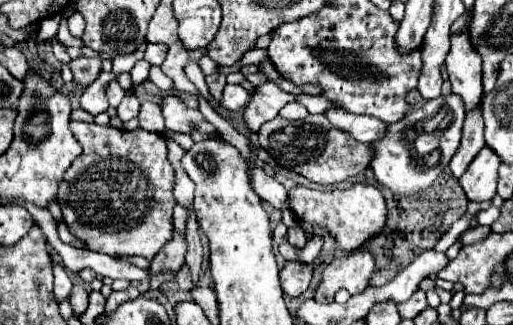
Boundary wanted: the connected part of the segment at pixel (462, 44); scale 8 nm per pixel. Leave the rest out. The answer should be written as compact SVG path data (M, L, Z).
M468 33L452 35L452 49L446 55L446 71L452 93L464 101L464 111L474 111L482 103L482 59L474 51Z

